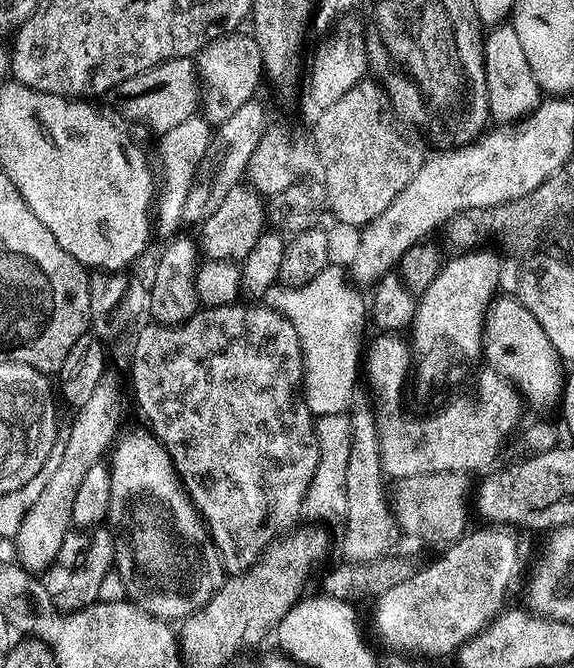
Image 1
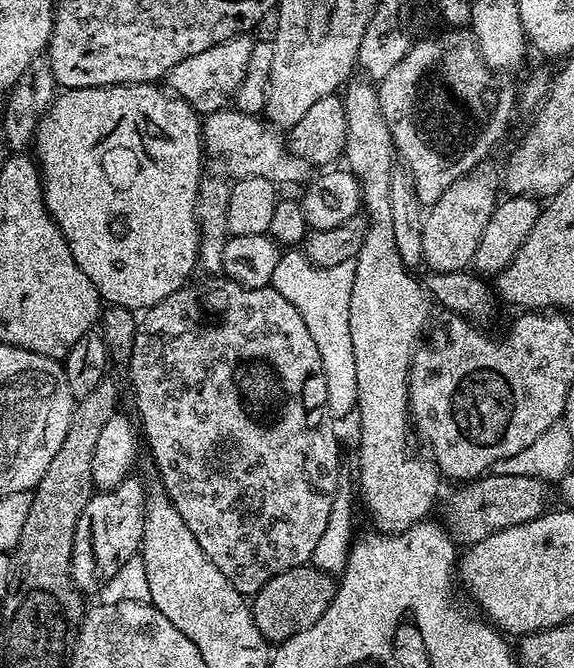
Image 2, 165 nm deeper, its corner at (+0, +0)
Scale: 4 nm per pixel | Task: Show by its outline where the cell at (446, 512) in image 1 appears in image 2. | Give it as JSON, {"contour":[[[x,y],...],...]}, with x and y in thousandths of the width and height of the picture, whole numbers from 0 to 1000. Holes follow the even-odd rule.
{"contour":[[[845,710],[800,726],[801,731],[780,749],[770,783],[782,802],[801,817],[821,817],[862,796],[923,781],[946,772],[955,754],[956,726],[937,716],[916,716],[895,710]]]}

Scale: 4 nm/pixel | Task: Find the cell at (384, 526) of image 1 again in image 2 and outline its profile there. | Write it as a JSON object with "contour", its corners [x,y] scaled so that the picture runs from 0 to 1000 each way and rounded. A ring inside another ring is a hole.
{"contour":[[[613,117],[608,118],[606,124],[599,127],[596,133],[596,148],[599,153],[599,163],[603,165],[603,213],[599,214],[599,232],[598,238],[601,241],[606,240],[606,244],[603,244],[603,251],[606,256],[613,257],[617,266],[622,268],[624,274],[627,275],[627,287],[629,287],[629,307],[631,307],[631,317],[632,322],[639,323],[641,326],[641,343],[638,344],[638,356],[631,356],[631,374],[624,374],[624,380],[620,382],[620,403],[617,404],[617,428],[610,434],[610,512],[617,512],[617,549],[618,549],[618,558],[624,560],[624,596],[620,597],[620,617],[624,618],[624,624],[627,623],[624,629],[624,719],[620,713],[620,722],[624,726],[624,743],[627,747],[627,743],[631,746],[631,751],[636,757],[636,760],[645,766],[645,772],[657,790],[653,790],[660,798],[671,799],[671,801],[683,801],[686,798],[697,798],[697,796],[706,796],[714,787],[733,783],[744,772],[740,772],[753,760],[760,743],[763,740],[763,728],[767,723],[770,723],[768,714],[765,711],[765,701],[760,699],[760,693],[756,689],[744,686],[740,683],[725,683],[716,671],[714,671],[714,618],[711,615],[711,557],[714,552],[718,552],[718,531],[723,530],[725,522],[728,516],[733,513],[735,504],[740,501],[742,493],[747,490],[749,485],[749,473],[746,479],[746,455],[749,457],[749,445],[740,436],[740,433],[735,430],[733,421],[732,425],[728,421],[723,419],[721,415],[718,415],[720,409],[706,400],[704,394],[697,386],[693,386],[693,368],[688,367],[686,364],[686,331],[683,325],[683,316],[679,316],[679,266],[683,265],[685,256],[686,256],[686,247],[683,247],[683,240],[686,241],[690,229],[683,217],[683,207],[681,207],[681,198],[676,193],[672,177],[667,175],[666,171],[666,159],[660,157],[660,141],[657,138],[657,127],[650,124],[650,121],[639,118],[639,117],[625,117],[627,120],[620,120],[622,117]]]}

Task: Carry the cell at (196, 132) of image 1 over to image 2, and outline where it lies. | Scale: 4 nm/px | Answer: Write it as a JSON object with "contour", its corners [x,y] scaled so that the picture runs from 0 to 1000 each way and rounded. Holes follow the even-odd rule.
{"contour":[[[404,159],[387,163],[385,168],[364,168],[352,180],[357,229],[371,241],[387,243],[394,260],[406,271],[422,266],[463,266],[483,278],[528,277],[538,268],[540,249],[531,240],[514,234],[503,211],[488,204],[493,204],[490,193],[474,190],[465,178],[415,168]]]}

